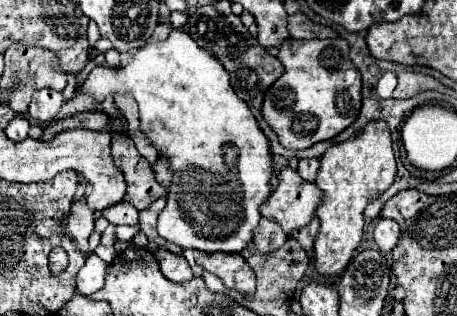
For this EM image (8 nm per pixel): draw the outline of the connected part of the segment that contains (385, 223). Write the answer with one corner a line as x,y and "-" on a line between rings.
378,219
374,225
374,241
380,247
382,253
388,253
394,249
394,245
398,243
398,233
400,233
400,225
392,219

